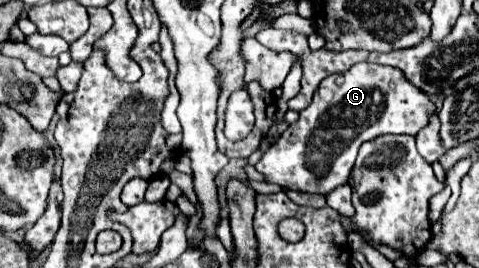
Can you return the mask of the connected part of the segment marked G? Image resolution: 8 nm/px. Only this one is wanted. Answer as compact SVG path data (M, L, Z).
M358 62L342 74L326 76L308 108L286 132L270 144L256 164L266 182L278 182L298 192L330 194L336 186L346 184L354 166L358 148L382 134L416 136L436 106L412 82L406 82L402 70L382 64Z

